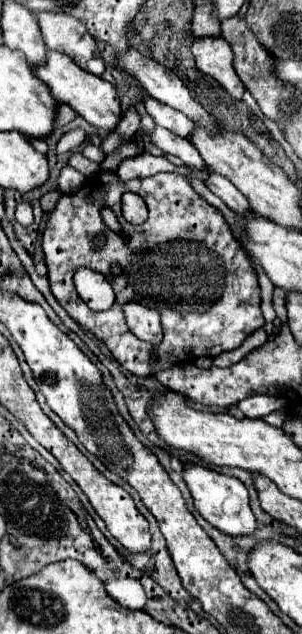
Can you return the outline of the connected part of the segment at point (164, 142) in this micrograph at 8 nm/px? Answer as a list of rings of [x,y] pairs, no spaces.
[[[156,126],[154,132],[150,132],[148,136],[150,136],[150,142],[154,146],[158,146],[160,150],[164,150],[168,154],[178,156],[182,162],[186,162],[186,164],[190,164],[194,168],[204,168],[206,166],[204,160],[198,156],[198,152],[194,152],[194,146],[188,140],[172,134],[170,130],[166,130],[162,126]]]

